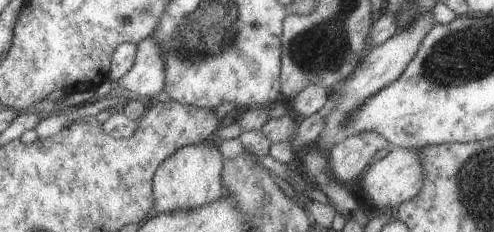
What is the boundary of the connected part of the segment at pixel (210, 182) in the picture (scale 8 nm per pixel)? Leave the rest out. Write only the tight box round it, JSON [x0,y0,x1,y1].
[154,138,226,214]

